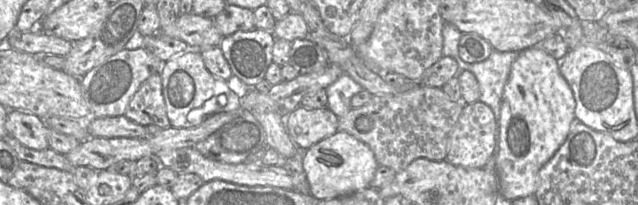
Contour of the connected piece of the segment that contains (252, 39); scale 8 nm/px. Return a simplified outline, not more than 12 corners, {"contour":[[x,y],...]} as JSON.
{"contour":[[237,31],[219,48],[239,80],[254,88],[273,62],[271,31]]}

